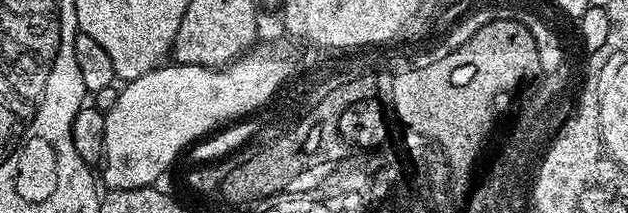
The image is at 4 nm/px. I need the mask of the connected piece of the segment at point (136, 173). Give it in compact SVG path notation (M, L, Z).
M252 49L224 67L175 62L166 66L159 65L129 80L119 90L116 105L105 112L100 179L111 191L157 184L182 150L185 152L222 125L218 111L234 111L234 107L248 107L250 103L269 104L283 86L282 67L266 55L255 55Z

